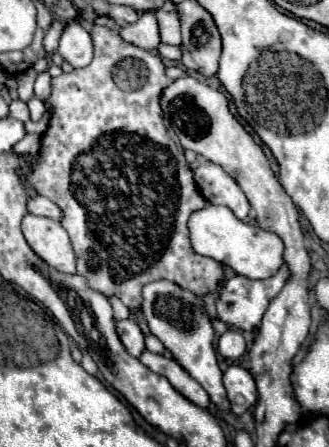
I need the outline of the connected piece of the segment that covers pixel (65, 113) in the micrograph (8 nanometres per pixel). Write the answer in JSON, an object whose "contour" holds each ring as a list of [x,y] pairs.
{"contour":[[[95,24],[93,30],[91,30],[91,38],[93,38],[93,46],[95,46],[95,56],[93,56],[91,64],[85,66],[85,68],[73,70],[69,74],[61,74],[61,76],[51,80],[51,96],[47,100],[47,106],[49,106],[49,112],[51,112],[49,126],[47,126],[45,134],[41,136],[39,158],[33,162],[33,166],[27,174],[27,180],[37,194],[53,200],[61,208],[61,214],[63,214],[61,226],[69,232],[69,240],[71,240],[71,246],[73,246],[73,252],[75,252],[75,258],[77,258],[77,274],[87,280],[91,290],[101,292],[107,298],[117,296],[131,310],[141,310],[141,304],[143,304],[141,290],[143,290],[145,284],[155,282],[155,280],[169,280],[169,282],[193,292],[199,298],[209,294],[209,292],[215,292],[223,282],[223,264],[213,260],[213,258],[197,254],[191,246],[189,228],[187,228],[189,216],[193,212],[201,210],[205,206],[205,200],[203,200],[201,192],[195,188],[193,172],[191,172],[191,168],[185,160],[183,150],[169,138],[169,134],[163,126],[163,112],[161,112],[161,106],[159,106],[159,96],[169,86],[169,78],[165,76],[165,64],[155,52],[147,52],[143,48],[127,44],[117,32],[111,32],[103,26]]]}

